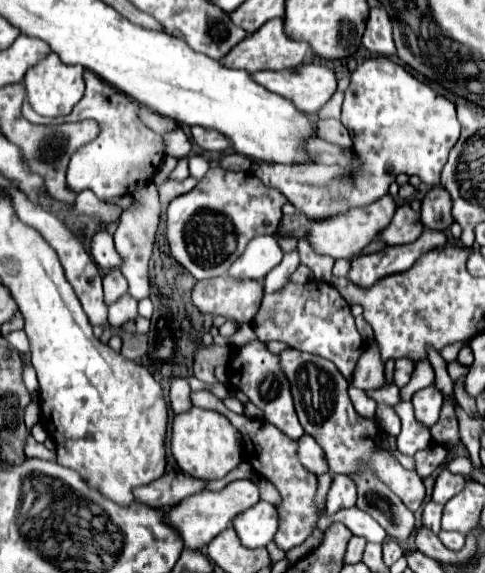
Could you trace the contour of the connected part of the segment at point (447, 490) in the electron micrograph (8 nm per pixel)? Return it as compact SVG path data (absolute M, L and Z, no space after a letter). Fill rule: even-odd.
M444 469L438 479L436 479L436 485L434 485L434 493L432 493L432 499L438 501L438 503L446 503L450 501L454 495L458 495L466 485L466 477L464 475L458 475L458 473L450 473L448 469Z

